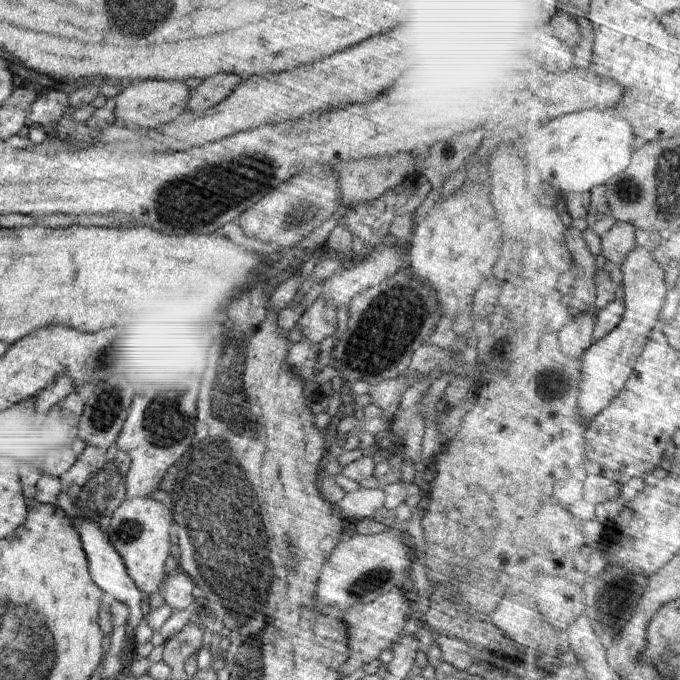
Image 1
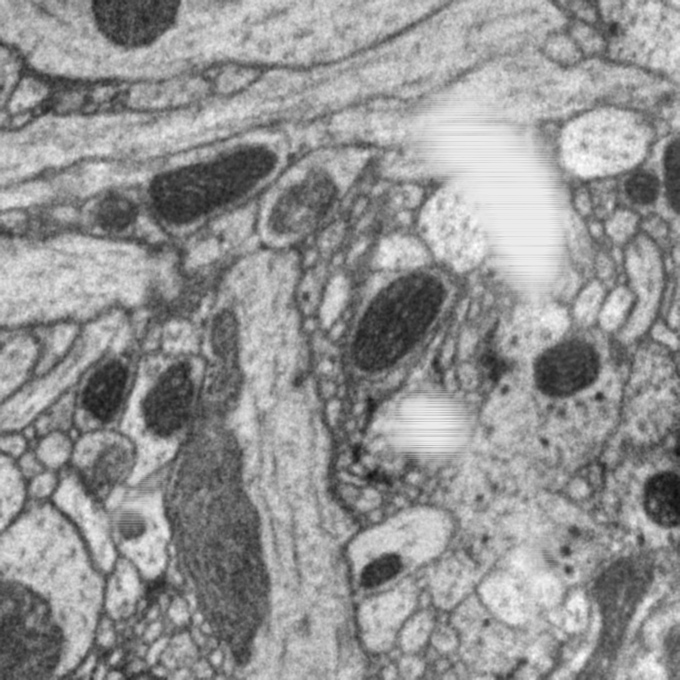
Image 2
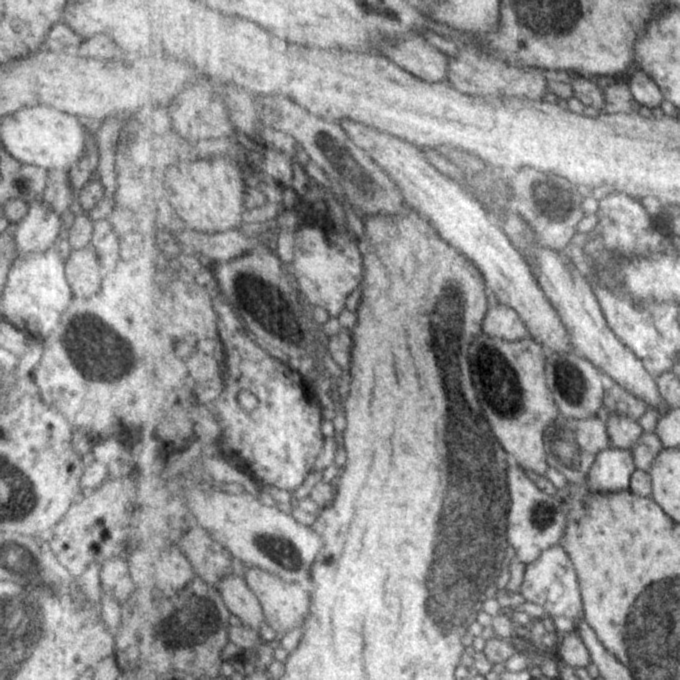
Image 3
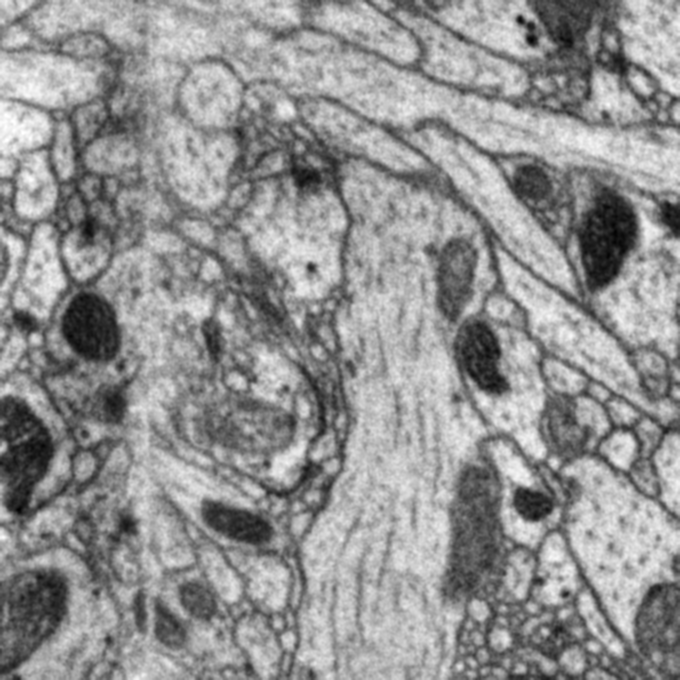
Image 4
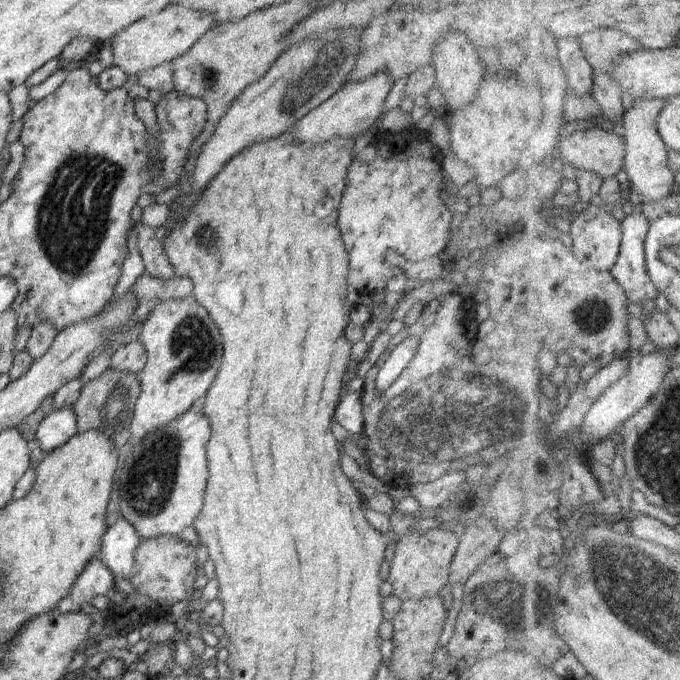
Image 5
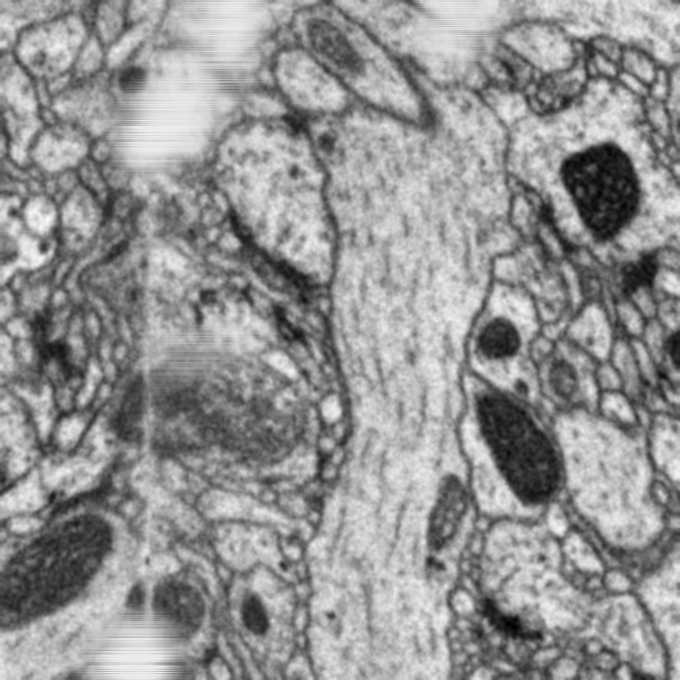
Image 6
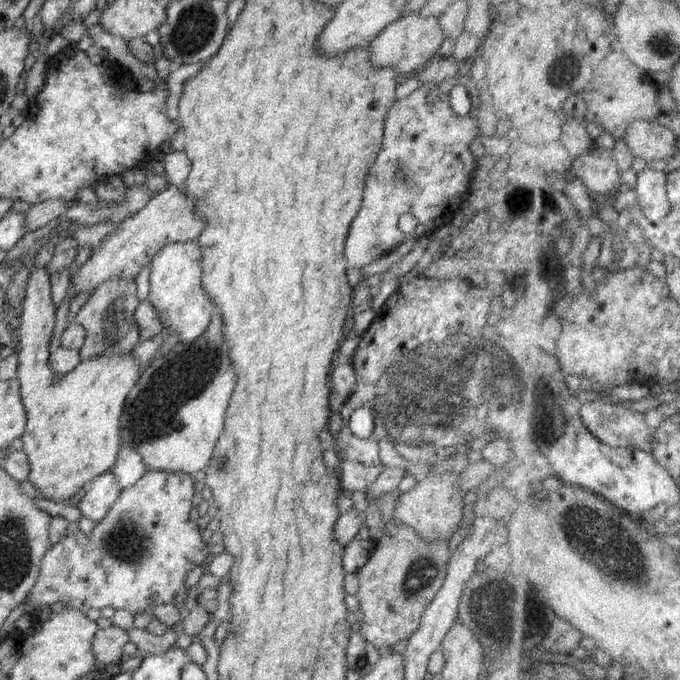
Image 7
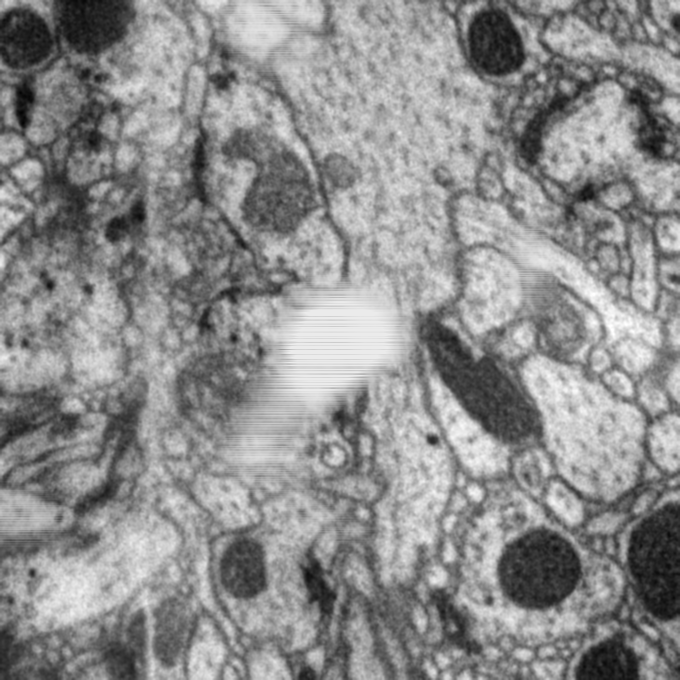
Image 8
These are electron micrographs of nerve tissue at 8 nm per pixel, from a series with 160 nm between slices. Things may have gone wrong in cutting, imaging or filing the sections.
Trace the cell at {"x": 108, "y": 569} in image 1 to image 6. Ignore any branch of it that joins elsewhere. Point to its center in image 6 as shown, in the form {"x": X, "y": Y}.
{"x": 613, "y": 406}

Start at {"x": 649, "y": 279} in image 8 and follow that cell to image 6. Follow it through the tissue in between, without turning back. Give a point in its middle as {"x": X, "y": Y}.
{"x": 607, "y": 473}

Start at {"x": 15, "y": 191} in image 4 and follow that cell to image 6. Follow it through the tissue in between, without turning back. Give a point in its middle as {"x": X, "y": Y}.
{"x": 11, "y": 89}

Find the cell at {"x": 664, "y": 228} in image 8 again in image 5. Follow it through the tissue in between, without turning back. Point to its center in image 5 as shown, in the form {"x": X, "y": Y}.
{"x": 0, "y": 296}

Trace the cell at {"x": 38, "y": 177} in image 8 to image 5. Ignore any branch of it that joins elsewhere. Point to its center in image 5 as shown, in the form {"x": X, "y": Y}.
{"x": 632, "y": 271}

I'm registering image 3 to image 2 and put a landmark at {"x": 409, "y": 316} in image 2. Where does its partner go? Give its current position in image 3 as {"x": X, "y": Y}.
{"x": 270, "y": 316}

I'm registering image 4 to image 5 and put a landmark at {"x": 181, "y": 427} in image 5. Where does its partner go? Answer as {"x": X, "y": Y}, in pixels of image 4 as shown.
{"x": 498, "y": 427}

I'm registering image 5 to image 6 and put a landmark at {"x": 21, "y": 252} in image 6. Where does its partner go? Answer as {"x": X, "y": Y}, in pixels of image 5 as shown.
{"x": 658, "y": 252}

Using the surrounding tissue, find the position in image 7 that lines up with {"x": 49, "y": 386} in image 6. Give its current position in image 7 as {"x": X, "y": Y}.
{"x": 628, "y": 379}

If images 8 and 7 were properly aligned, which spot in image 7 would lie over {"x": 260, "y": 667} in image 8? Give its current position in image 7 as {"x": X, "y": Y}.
{"x": 406, "y": 651}

